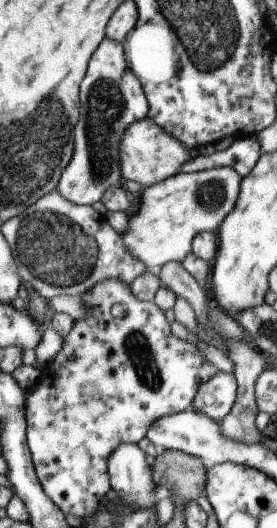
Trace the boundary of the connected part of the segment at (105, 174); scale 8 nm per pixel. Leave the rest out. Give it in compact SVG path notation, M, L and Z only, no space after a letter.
M102 39L88 61L88 71L79 85L78 123L73 133L73 154L57 181L56 191L76 205L90 206L105 189L122 184L119 175L118 142L123 131L147 114L147 99L138 78L128 69L121 43Z

